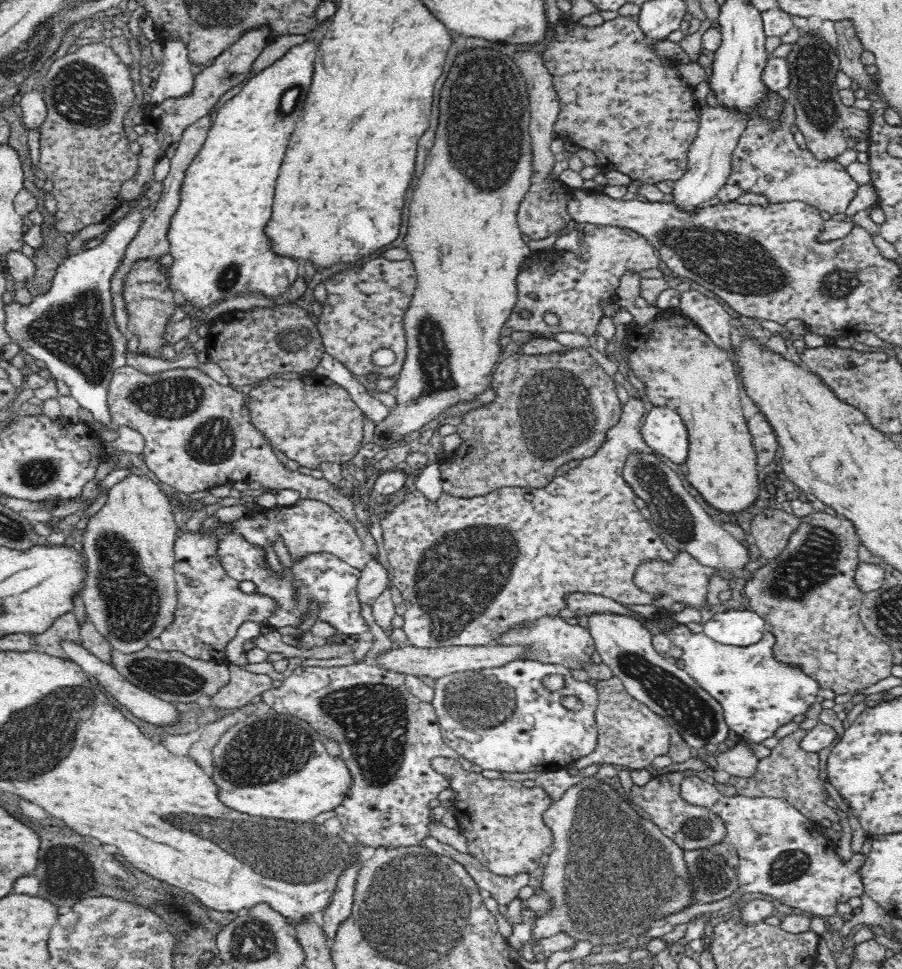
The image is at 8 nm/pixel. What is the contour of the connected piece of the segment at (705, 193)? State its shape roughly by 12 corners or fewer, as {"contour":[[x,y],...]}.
{"contour":[[700,106],[671,202],[702,210],[732,170],[746,117]]}

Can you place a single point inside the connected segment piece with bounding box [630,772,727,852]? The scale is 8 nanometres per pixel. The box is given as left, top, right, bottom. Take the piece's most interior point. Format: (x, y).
(692, 827)

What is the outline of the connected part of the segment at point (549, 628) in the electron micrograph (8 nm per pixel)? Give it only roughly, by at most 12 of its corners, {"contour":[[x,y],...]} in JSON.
{"contour":[[560,615],[516,624],[493,644],[524,659],[583,669],[595,651],[586,627]]}

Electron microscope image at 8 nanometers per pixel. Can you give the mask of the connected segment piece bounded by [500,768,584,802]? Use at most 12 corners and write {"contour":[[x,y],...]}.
{"contour":[[568,768],[527,773],[502,772],[501,779],[531,780],[542,787],[550,802],[584,780]]}

